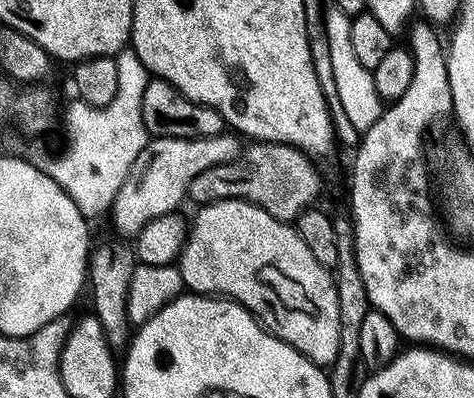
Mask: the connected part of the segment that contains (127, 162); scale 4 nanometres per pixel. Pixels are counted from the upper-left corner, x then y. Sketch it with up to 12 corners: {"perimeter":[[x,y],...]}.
{"perimeter":[[116,53],[118,94],[64,116],[42,164],[86,218],[111,209],[150,139],[148,67]]}

